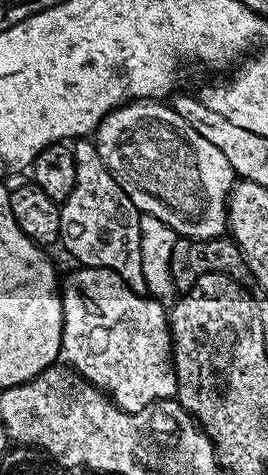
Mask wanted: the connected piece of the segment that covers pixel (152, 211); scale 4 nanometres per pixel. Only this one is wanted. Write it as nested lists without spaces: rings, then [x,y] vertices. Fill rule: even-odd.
[[[141,100],[121,105],[108,113],[96,128],[94,143],[102,162],[140,213],[166,222],[177,237],[185,240],[218,240],[225,235],[228,228],[226,201],[234,187],[232,166],[218,146],[202,138],[202,134],[167,103]]]

